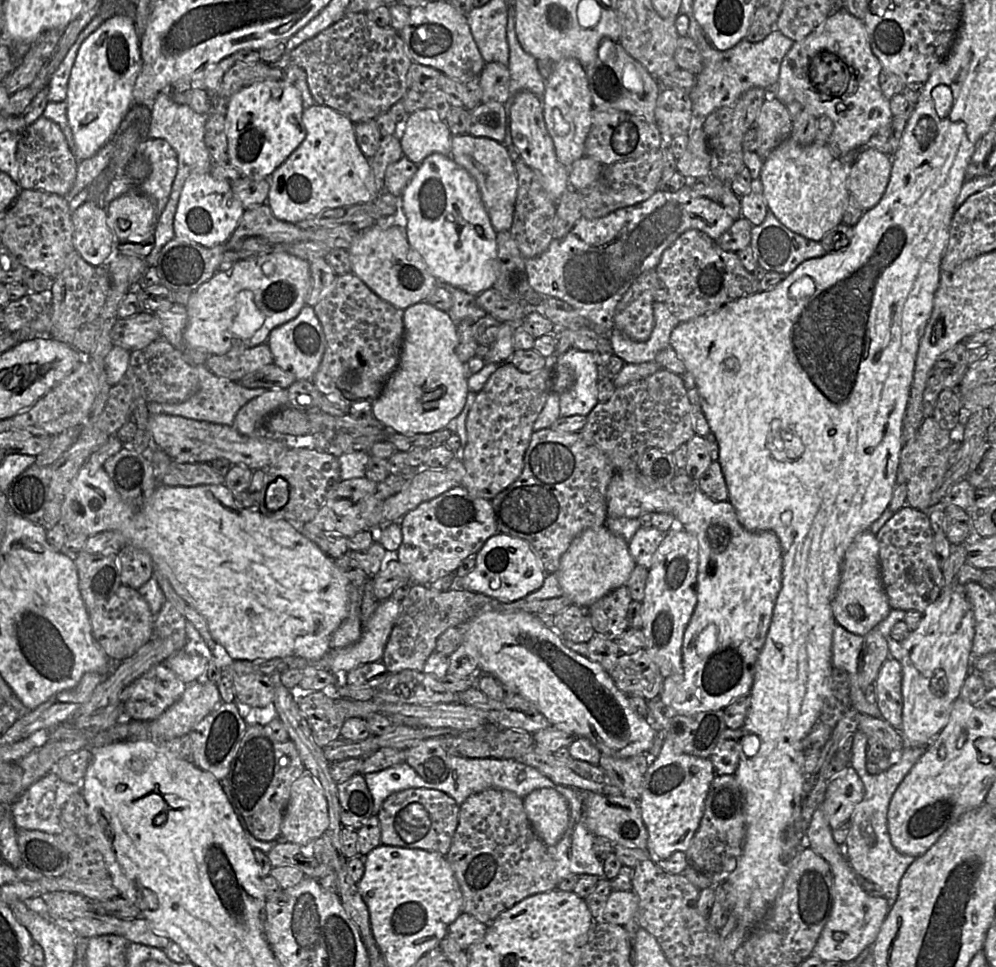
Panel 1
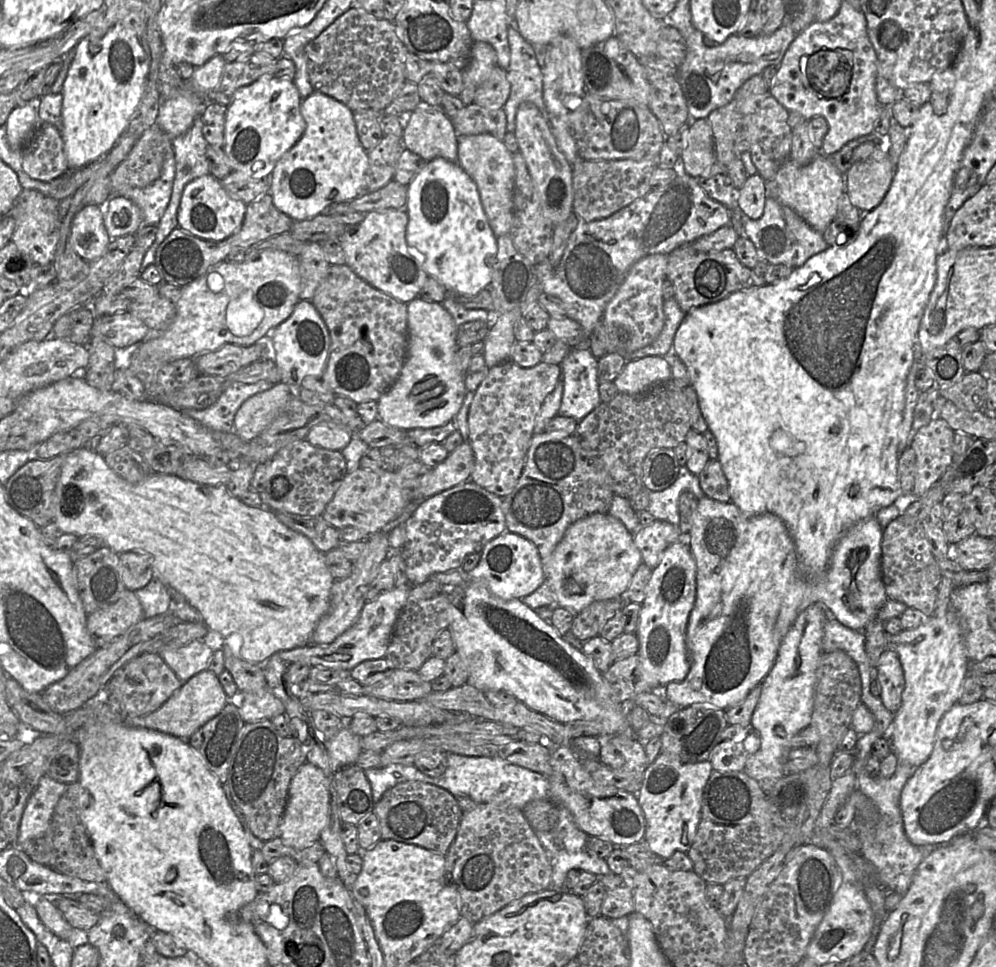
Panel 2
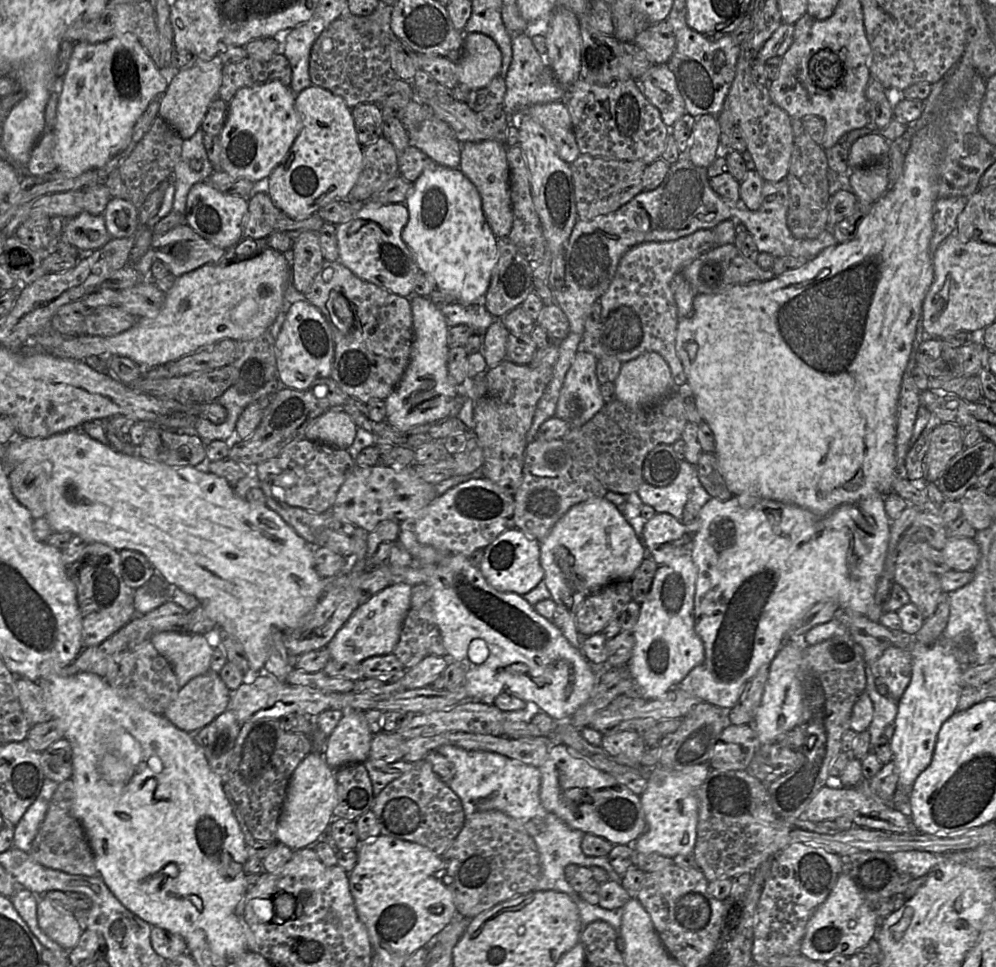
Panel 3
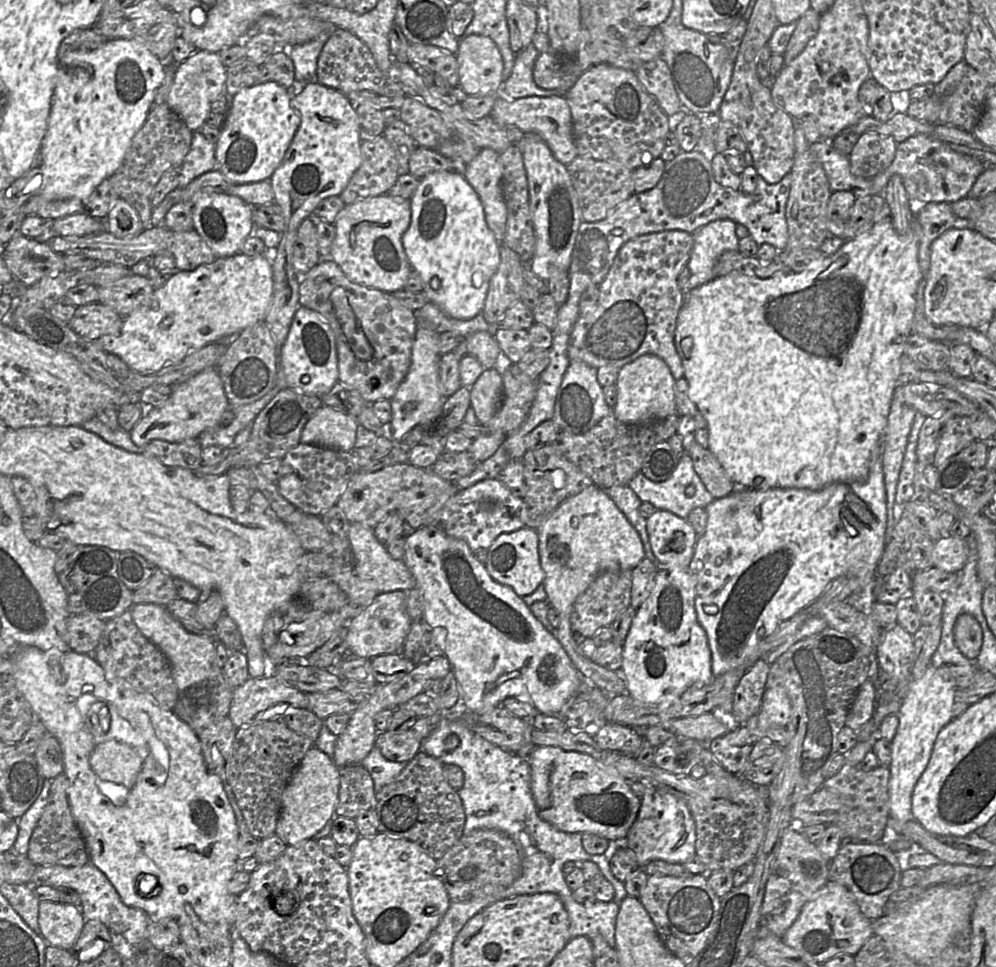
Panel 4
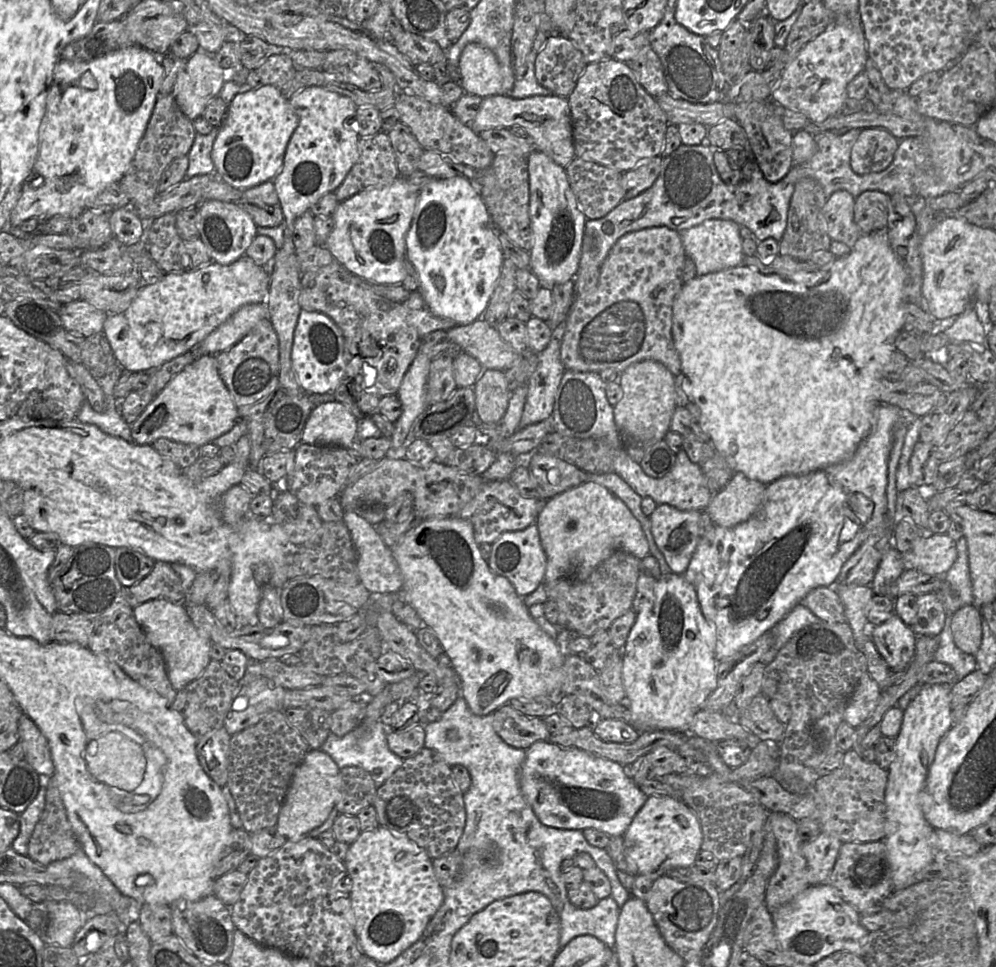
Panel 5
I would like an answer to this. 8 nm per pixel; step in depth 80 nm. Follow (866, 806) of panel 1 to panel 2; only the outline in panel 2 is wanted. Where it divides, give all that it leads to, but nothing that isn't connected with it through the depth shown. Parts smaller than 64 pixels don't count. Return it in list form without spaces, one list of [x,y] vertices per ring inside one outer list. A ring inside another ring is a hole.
[[[854,759],[851,770],[856,775],[856,788],[872,800],[879,812],[879,818],[877,821],[853,821],[850,829],[854,831],[860,841],[859,853],[877,869],[880,886],[886,891],[904,895],[912,882],[917,867],[928,851],[934,848],[913,845],[904,831],[900,809],[901,791],[917,767],[900,762],[891,777],[872,777],[866,770],[867,761],[868,759]]]

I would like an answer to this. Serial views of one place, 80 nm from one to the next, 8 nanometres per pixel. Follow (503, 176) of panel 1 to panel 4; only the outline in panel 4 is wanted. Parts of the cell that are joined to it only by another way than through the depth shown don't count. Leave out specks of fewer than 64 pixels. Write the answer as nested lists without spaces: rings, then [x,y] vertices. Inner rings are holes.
[[[483,148],[467,163],[463,175],[478,194],[487,225],[499,243],[505,238],[507,225],[502,174],[500,154],[490,148]]]

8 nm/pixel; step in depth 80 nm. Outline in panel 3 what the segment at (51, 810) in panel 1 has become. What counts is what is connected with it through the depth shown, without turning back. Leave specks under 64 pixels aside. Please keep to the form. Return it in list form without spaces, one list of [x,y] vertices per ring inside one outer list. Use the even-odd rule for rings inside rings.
[[[45,778],[36,800],[29,806],[15,826],[13,842],[15,848],[29,853],[57,786],[57,782]]]

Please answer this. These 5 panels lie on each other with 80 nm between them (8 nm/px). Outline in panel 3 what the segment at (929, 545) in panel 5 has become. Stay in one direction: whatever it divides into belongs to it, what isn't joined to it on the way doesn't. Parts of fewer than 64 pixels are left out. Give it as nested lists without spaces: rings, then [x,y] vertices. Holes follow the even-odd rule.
[[[948,538],[941,550],[952,570],[973,571],[980,559],[980,547],[974,538]]]

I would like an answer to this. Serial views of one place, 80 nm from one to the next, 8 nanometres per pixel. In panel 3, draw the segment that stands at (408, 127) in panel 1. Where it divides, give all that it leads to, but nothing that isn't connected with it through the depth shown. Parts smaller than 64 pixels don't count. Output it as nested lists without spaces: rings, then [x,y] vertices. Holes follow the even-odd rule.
[[[431,116],[409,133],[410,145],[417,147],[438,165],[459,169],[461,144],[451,127]]]

